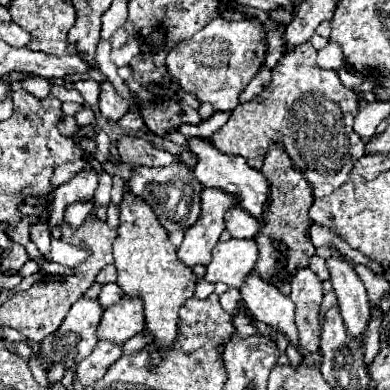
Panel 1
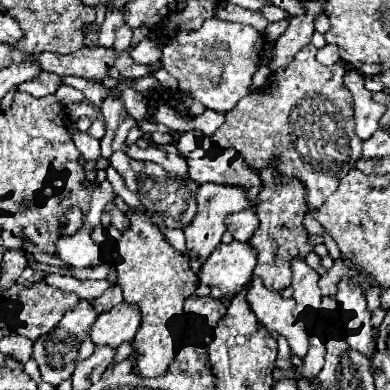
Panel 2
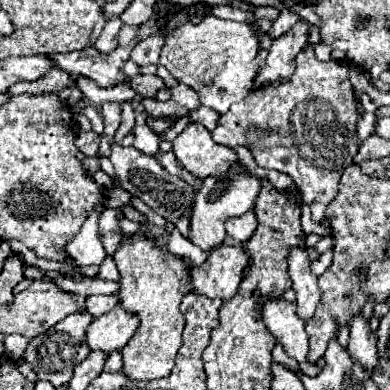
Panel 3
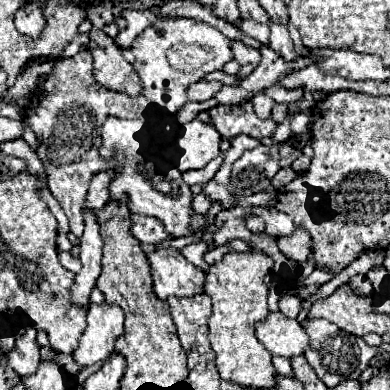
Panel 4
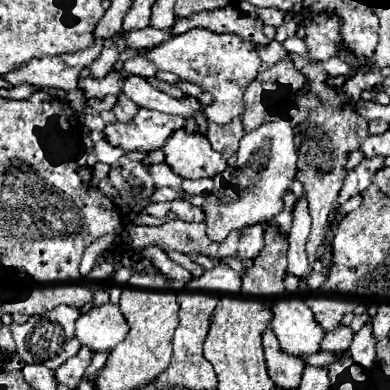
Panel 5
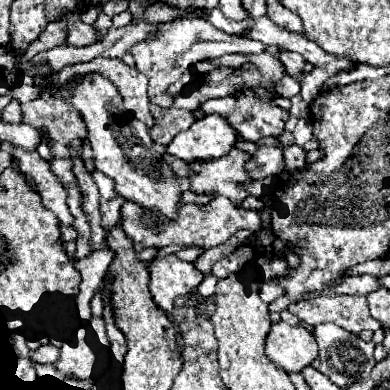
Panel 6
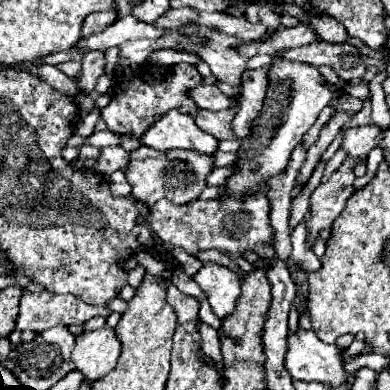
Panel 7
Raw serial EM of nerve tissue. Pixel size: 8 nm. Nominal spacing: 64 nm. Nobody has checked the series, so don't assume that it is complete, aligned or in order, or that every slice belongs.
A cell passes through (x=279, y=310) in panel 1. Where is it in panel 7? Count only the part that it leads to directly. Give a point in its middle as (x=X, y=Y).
(x=307, y=358)

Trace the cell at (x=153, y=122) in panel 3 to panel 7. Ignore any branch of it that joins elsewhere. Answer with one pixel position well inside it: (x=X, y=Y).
(x=136, y=103)

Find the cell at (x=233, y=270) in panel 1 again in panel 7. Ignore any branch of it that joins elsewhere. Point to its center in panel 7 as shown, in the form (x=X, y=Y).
(x=223, y=288)

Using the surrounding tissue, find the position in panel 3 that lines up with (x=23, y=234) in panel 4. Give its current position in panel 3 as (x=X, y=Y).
(x=366, y=234)

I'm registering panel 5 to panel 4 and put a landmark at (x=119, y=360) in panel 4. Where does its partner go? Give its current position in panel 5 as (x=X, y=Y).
(x=269, y=343)

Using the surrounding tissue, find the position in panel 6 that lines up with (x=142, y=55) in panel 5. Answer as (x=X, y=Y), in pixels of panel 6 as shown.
(x=248, y=45)

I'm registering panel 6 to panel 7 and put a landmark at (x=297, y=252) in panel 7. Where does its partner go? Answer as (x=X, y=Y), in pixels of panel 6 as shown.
(x=92, y=252)

